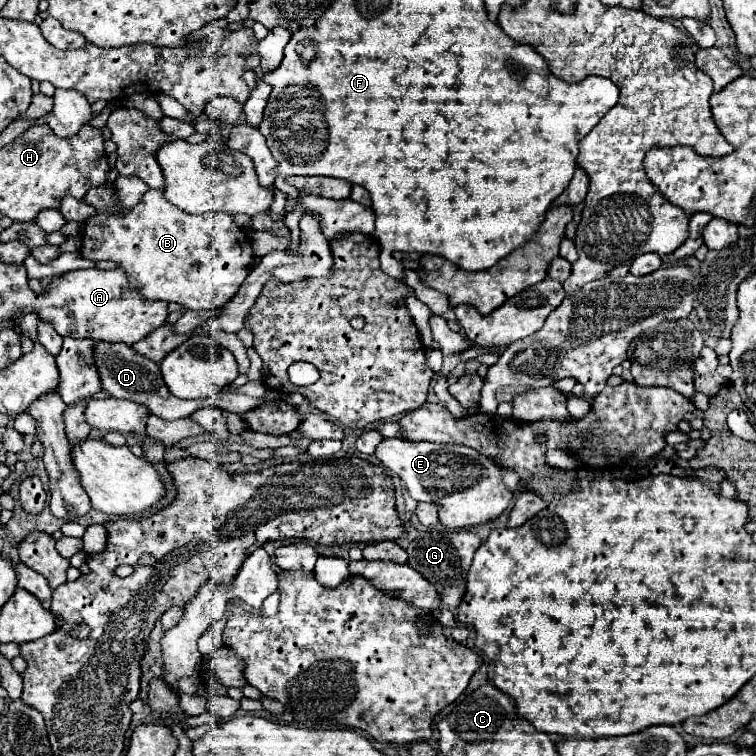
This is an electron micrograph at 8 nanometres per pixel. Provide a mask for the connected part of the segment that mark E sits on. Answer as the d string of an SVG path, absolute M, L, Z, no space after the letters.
M385 438L375 456L405 482L411 498L433 502L439 508L439 524L449 530L461 530L495 520L513 500L511 490L503 484L501 470L493 460L467 446Z

